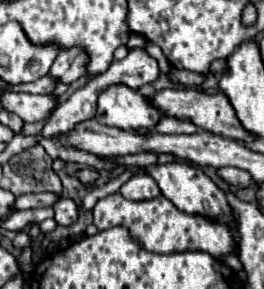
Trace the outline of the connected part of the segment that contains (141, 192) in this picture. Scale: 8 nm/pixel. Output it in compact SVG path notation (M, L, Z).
M137 173L135 177L131 177L121 189L121 195L133 201L143 201L143 199L155 199L161 195L159 185L155 183L155 179L147 173Z

